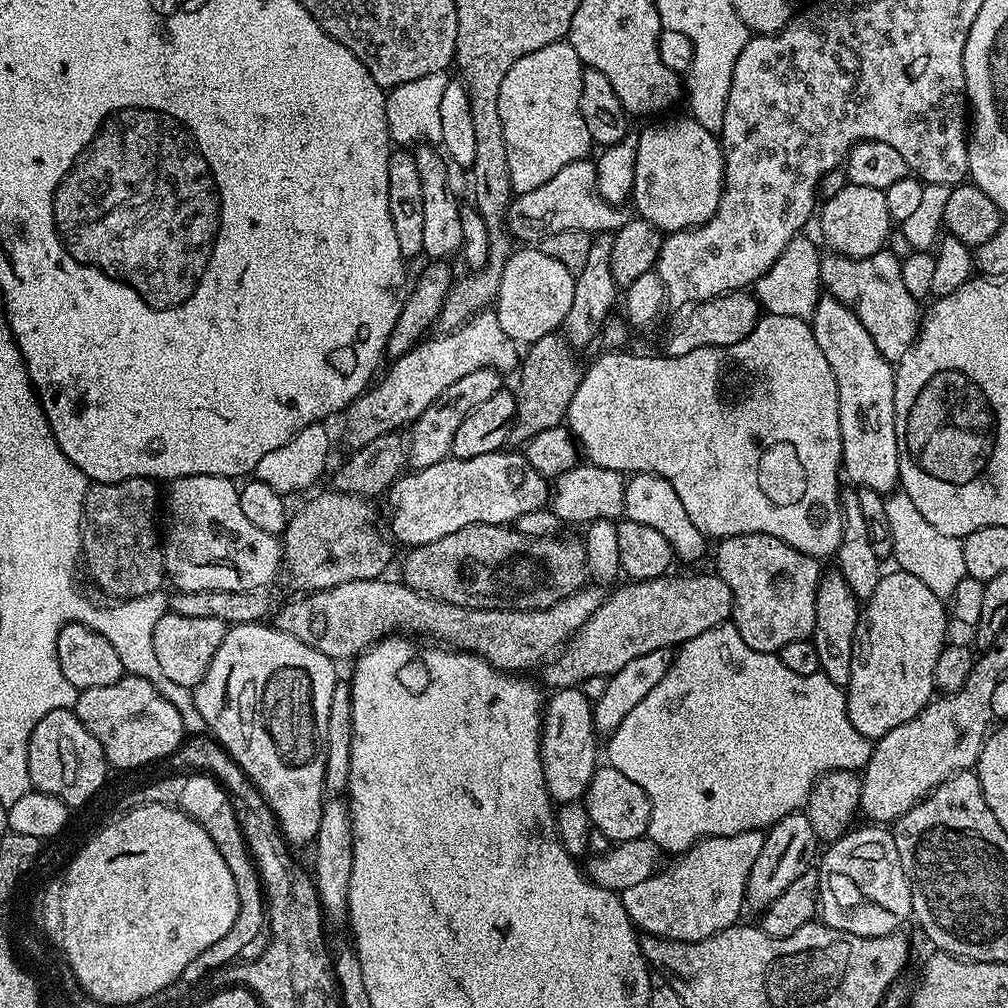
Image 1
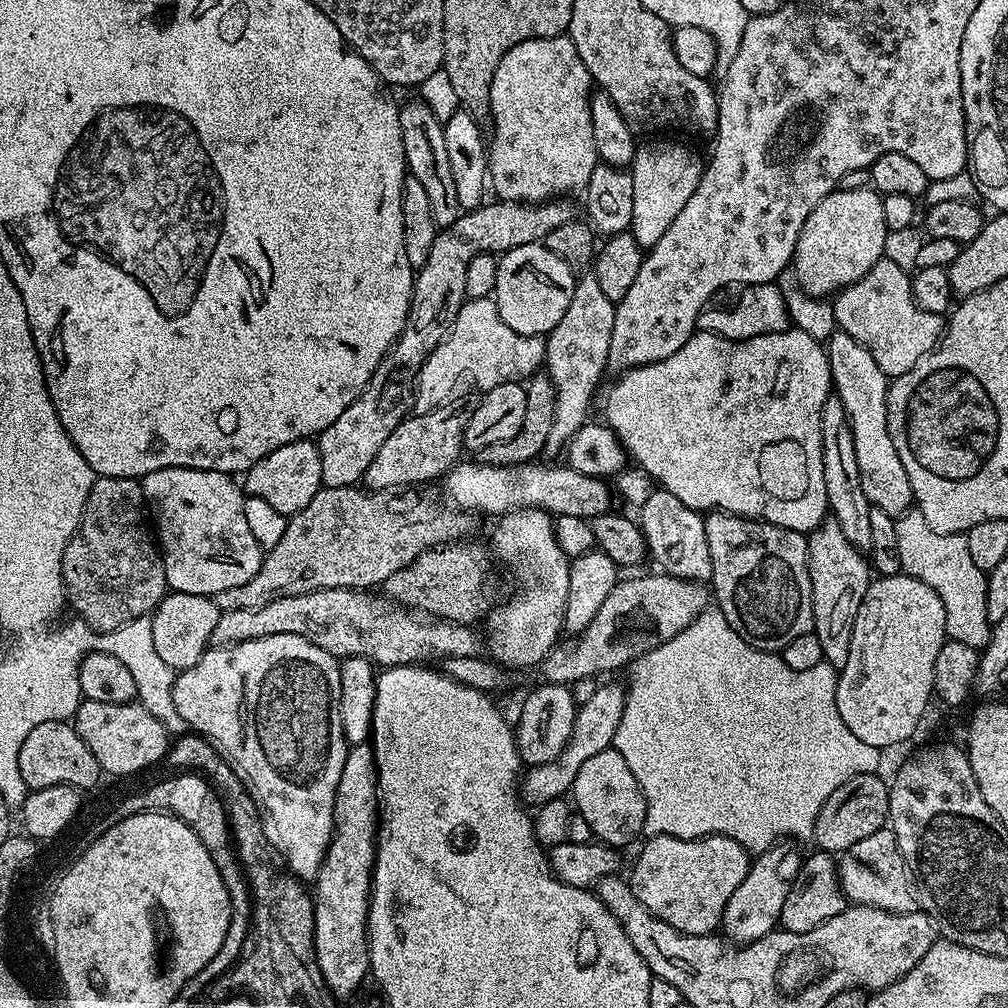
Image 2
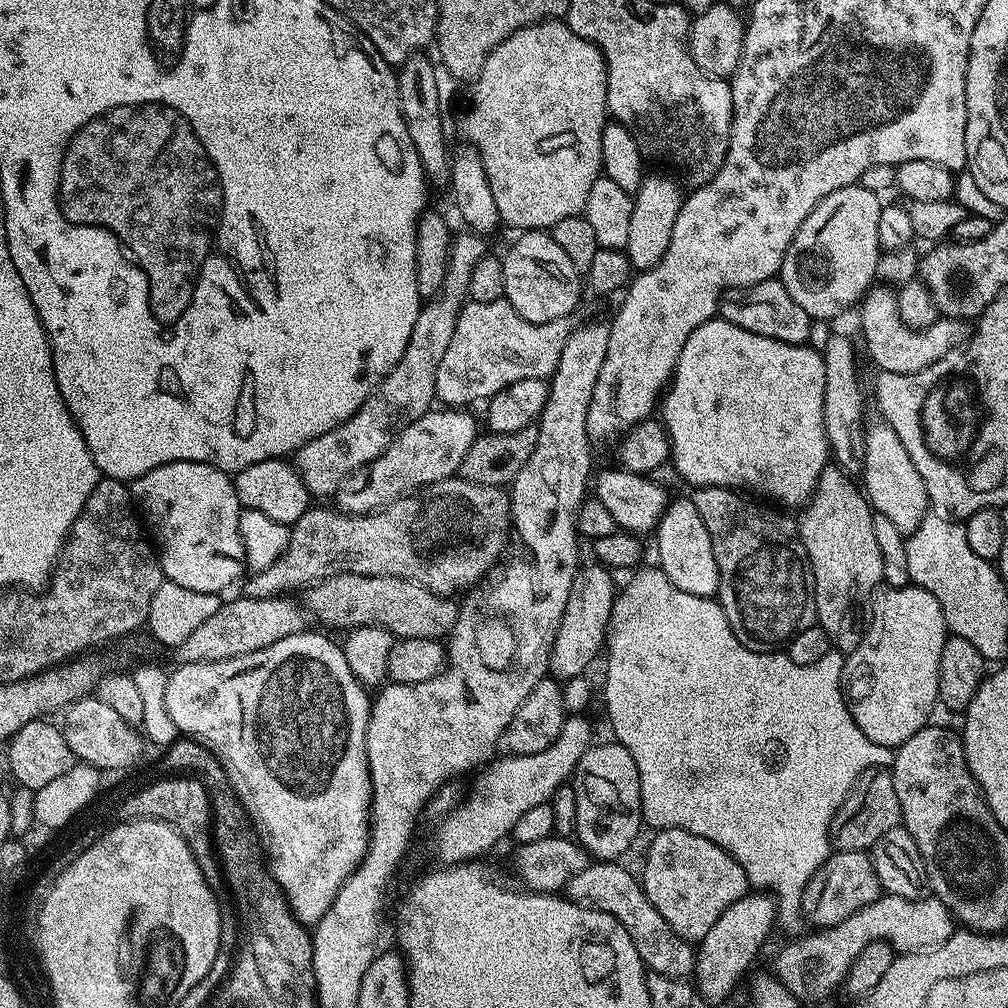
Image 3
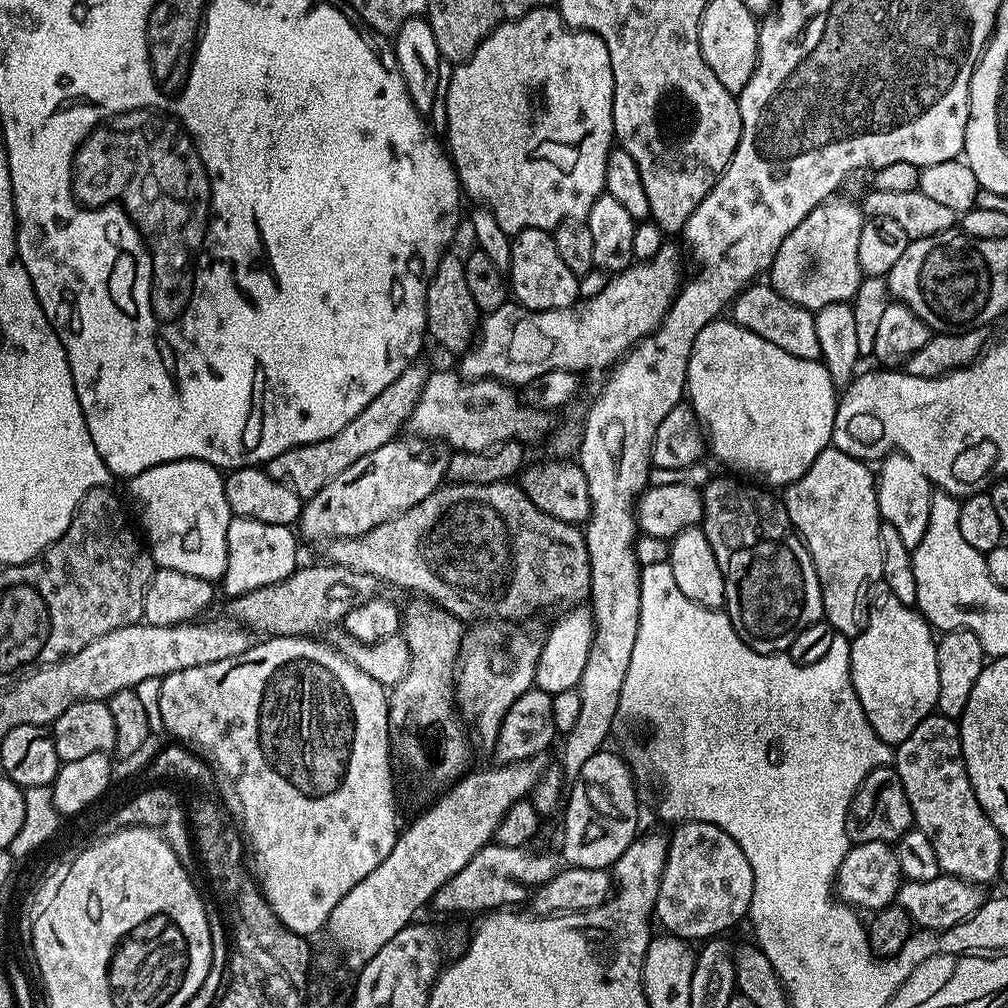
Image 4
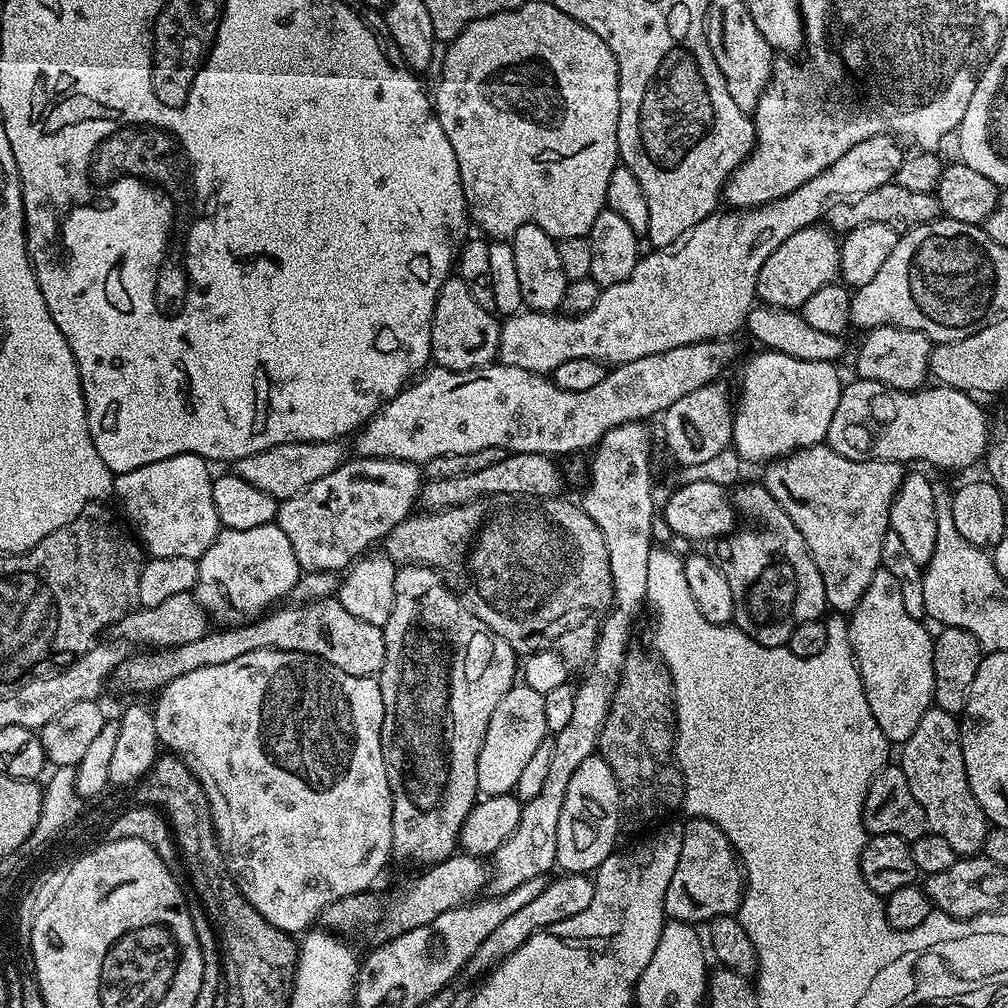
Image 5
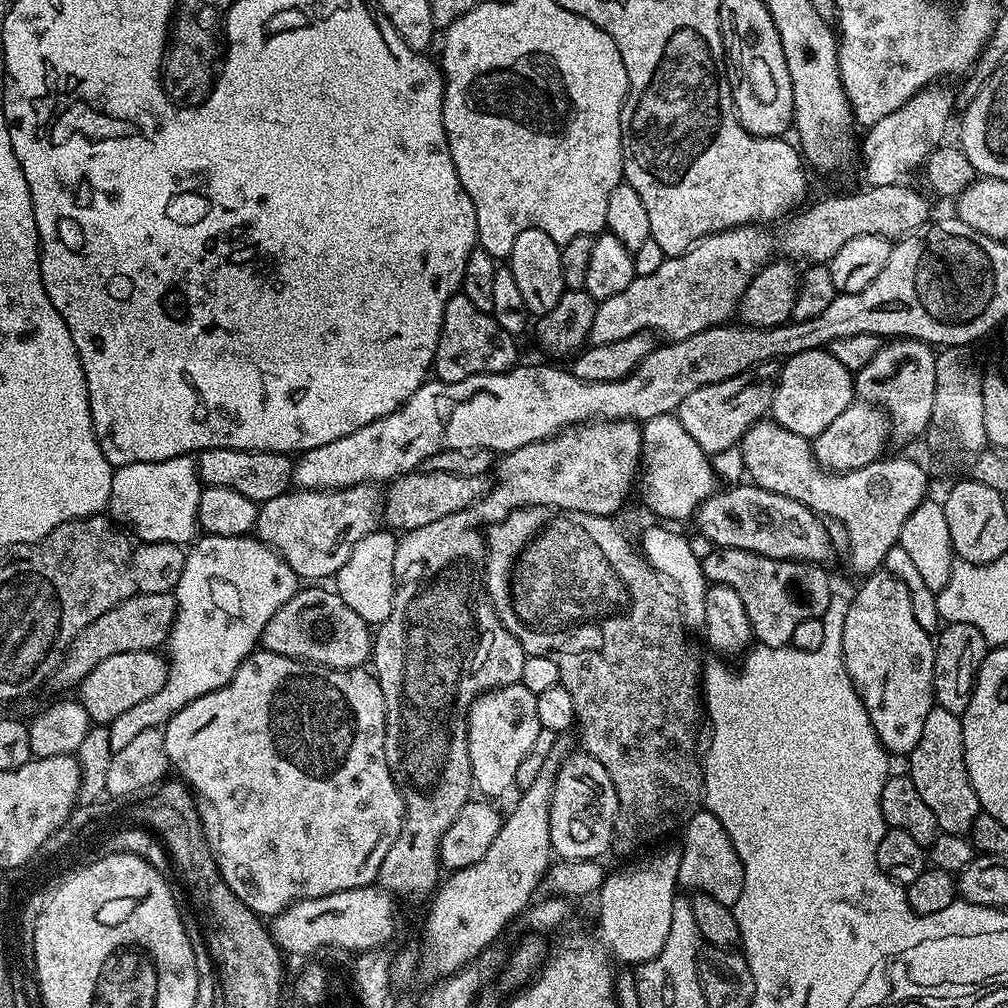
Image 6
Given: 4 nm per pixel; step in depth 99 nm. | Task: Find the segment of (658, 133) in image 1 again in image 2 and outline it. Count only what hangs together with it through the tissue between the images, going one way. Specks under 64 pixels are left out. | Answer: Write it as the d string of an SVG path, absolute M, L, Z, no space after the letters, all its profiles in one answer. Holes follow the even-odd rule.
M672 142L641 145L630 165L633 183L633 218L629 232L645 250L650 250L670 228L671 222L694 194L701 180L703 163L688 148Z

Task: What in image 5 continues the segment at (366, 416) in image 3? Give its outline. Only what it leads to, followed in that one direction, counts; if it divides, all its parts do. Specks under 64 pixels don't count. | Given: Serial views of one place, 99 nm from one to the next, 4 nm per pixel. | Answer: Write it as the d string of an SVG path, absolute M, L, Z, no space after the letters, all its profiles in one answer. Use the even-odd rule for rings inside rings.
M323 440L307 444L276 444L270 450L262 450L258 454L250 454L246 458L235 461L234 475L242 478L242 482L250 482L257 490L273 496L277 502L283 502L302 494L318 478L326 478L341 464L345 463L343 443L340 440Z

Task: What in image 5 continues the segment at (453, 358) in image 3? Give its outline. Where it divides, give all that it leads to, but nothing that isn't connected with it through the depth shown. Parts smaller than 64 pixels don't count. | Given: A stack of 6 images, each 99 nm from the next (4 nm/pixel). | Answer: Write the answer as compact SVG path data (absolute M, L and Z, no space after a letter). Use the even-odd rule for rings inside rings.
M893 137L868 138L866 142L854 146L854 150L842 154L842 158L822 170L822 174L798 186L798 190L770 204L761 204L758 208L727 210L710 215L690 229L687 236L675 246L649 251L649 256L648 253L641 255L634 270L630 270L630 278L603 289L598 302L594 302L593 308L586 310L586 314L566 316L521 310L515 316L507 317L500 325L499 363L518 366L518 370L527 372L550 374L562 366L562 362L570 362L570 358L590 358L605 366L615 366L678 346L735 337L735 332L747 325L748 316L757 303L758 274L766 258L770 258L770 254L774 254L774 250L778 250L778 246L782 246L790 234L813 227L819 221L816 219L819 216L821 219L827 213L830 204L836 204L839 200L856 200L862 194L870 194L870 190L878 190L878 186L893 183L905 155L905 149Z

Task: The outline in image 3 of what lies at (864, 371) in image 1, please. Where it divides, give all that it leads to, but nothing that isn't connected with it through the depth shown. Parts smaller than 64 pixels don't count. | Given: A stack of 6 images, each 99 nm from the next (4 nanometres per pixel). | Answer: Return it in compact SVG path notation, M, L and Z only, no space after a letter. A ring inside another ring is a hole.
M869 419L864 428L862 491L872 505L875 515L890 518L890 523L907 538L914 530L918 530L918 526L922 526L924 519L930 515L926 482L922 482L922 474L918 474L914 462L910 462L910 454L906 454L902 438L894 434L894 430L884 419L875 419Z

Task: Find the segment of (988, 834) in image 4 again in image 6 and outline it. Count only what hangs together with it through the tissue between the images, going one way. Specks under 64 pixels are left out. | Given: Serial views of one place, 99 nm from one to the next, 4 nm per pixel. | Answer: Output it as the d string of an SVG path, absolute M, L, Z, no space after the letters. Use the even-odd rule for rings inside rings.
M932 707L930 714L926 714L926 723L922 725L922 738L918 738L918 746L907 753L906 760L906 774L914 782L922 802L930 806L937 829L968 836L974 826L974 818L982 809L966 770L960 717L950 714L950 710L945 708Z

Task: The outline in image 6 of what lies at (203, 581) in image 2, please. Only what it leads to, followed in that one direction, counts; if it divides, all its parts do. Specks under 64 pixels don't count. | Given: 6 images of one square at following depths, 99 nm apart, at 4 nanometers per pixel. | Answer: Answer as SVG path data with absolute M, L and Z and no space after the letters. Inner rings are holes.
M191 455L175 456L162 462L127 464L112 474L108 499L111 519L120 522L125 516L132 527L131 535L146 544L191 545L198 536L196 515L201 487L198 464Z

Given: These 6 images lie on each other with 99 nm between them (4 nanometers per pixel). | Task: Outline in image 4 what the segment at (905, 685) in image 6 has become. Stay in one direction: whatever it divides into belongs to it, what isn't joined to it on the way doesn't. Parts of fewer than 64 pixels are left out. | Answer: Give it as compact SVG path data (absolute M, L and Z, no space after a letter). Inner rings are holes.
M887 590L875 596L871 597L862 634L851 641L852 685L878 738L898 746L914 734L918 722L937 711L937 637L932 625L915 607L898 602Z

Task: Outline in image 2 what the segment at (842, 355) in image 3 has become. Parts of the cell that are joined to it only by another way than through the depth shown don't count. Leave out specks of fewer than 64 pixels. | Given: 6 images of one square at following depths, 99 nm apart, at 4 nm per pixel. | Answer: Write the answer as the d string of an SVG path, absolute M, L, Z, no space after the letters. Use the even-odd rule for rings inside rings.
M829 395L828 401L822 406L822 418L820 419L822 430L822 478L826 478L826 498L828 499L828 511L842 526L842 534L854 547L861 550L871 549L870 542L870 510L872 505L868 503L866 494L862 491L862 474L858 474L858 454L854 448L854 430L850 430L848 415L839 396Z

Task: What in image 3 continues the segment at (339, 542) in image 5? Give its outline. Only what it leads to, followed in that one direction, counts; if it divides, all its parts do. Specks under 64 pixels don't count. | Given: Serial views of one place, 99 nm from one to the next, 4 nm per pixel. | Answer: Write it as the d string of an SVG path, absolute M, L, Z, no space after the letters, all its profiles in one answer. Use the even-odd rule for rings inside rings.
M429 410L425 416L418 418L410 426L406 426L406 430L402 430L396 435L394 442L390 442L390 446L381 456L374 458L374 462L354 470L354 474L350 474L350 478L346 478L346 482L342 482L342 486L338 486L334 504L341 513L350 516L366 516L370 512L379 512L381 508L385 508L402 496L426 488L430 484L453 479L459 473L462 458L466 454L466 450L470 450L470 446L478 435L476 420L468 413L471 412L468 410L436 411Z

